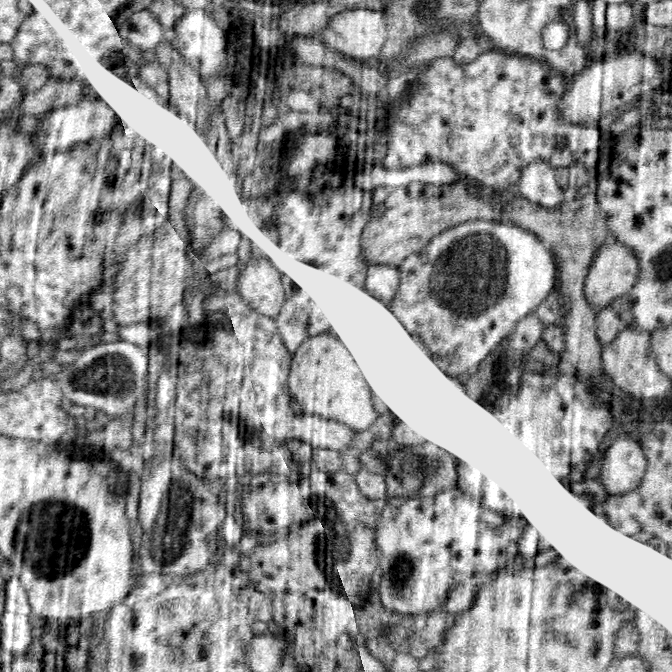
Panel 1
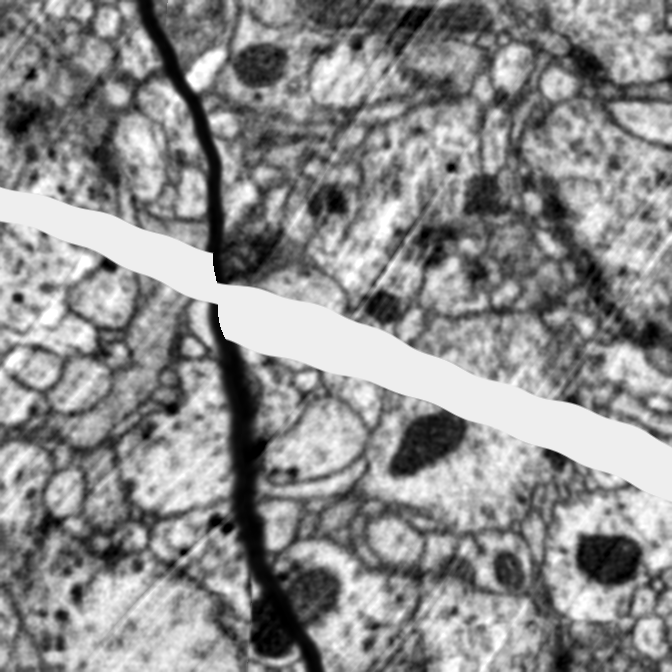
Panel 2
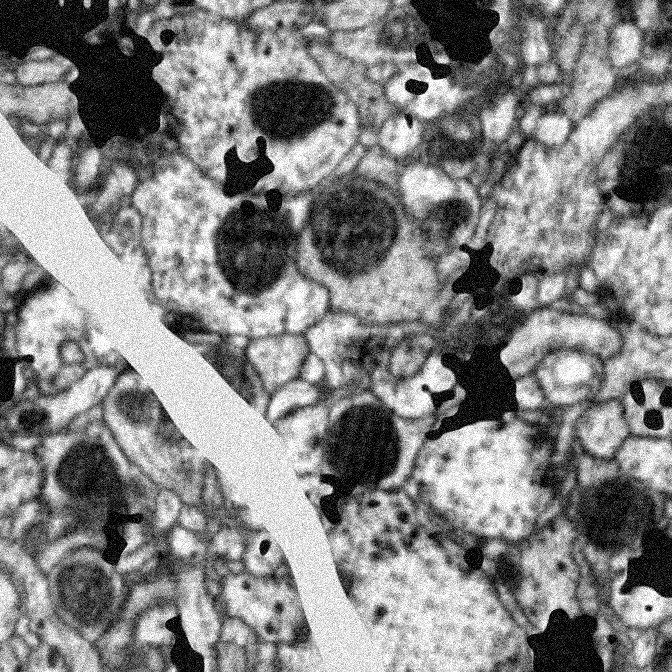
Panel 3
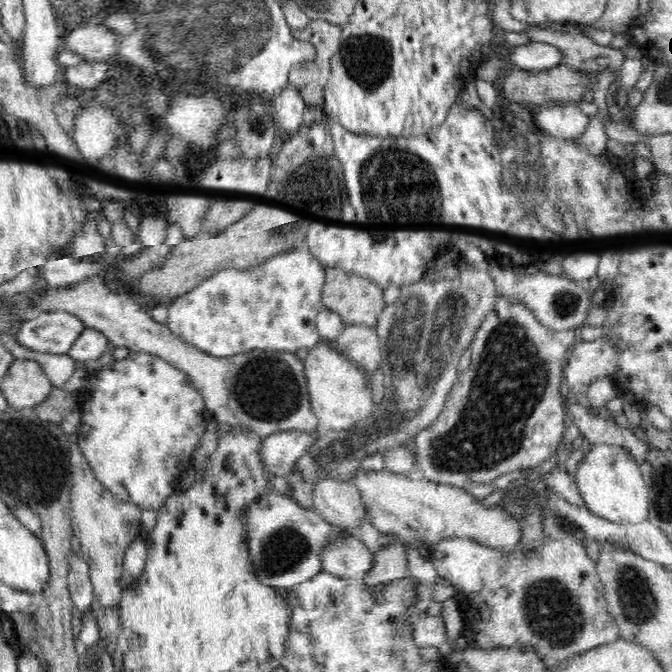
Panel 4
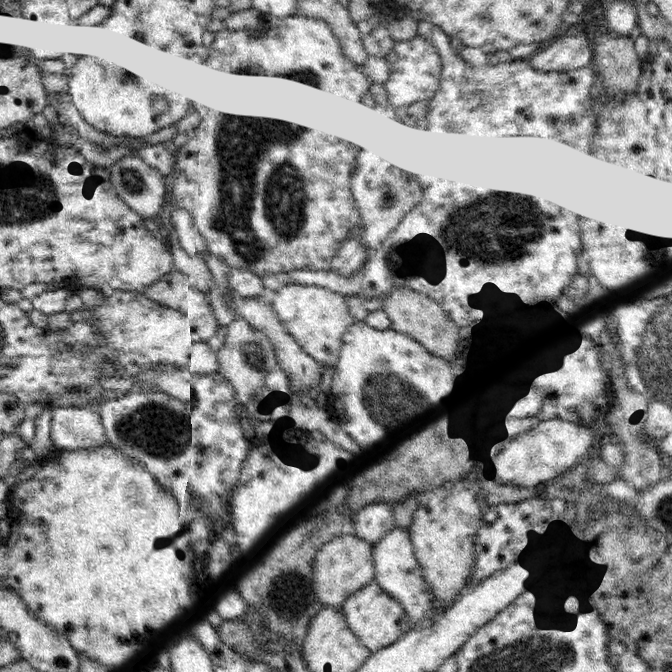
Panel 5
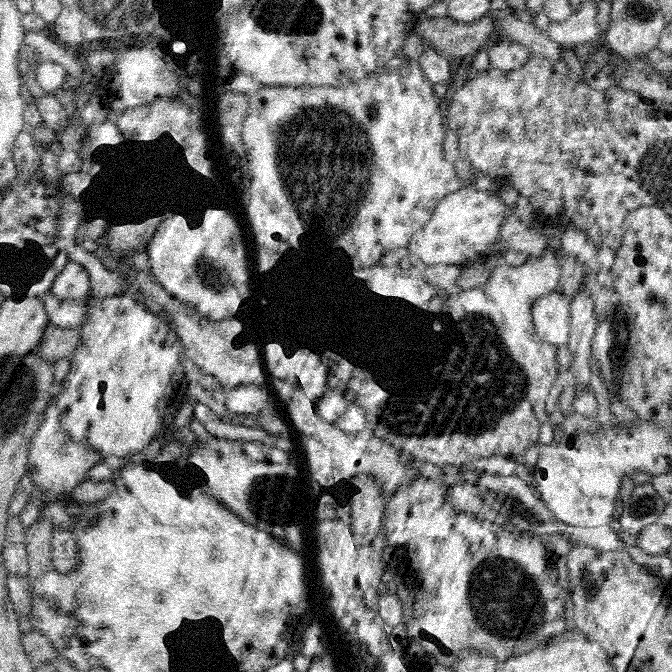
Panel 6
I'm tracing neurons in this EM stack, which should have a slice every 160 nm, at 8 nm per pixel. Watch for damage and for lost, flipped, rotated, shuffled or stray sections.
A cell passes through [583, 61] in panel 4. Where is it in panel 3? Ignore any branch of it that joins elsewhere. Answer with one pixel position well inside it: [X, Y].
[35, 72]

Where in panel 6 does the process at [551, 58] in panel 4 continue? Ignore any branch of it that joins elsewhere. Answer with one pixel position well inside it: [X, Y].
[468, 6]

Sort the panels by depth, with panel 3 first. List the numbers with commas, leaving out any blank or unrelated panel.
3, 4, 6, 5, 2, 1

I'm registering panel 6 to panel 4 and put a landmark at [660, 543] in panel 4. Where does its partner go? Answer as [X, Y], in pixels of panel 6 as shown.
[622, 541]

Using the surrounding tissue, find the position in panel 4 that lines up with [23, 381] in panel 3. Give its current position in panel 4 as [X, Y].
[563, 266]

